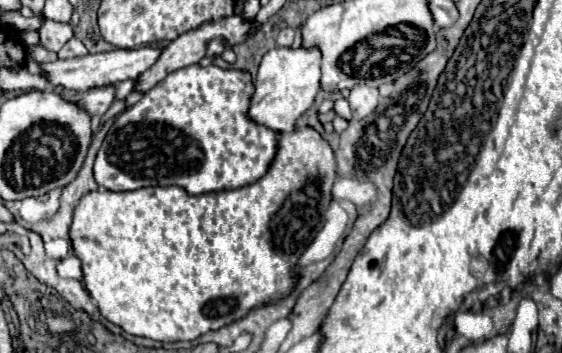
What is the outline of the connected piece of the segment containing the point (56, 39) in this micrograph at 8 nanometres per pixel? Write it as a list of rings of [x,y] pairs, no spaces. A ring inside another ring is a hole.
[[[46,20],[44,26],[40,28],[40,44],[50,52],[58,52],[70,38],[72,38],[72,26],[70,24]]]

